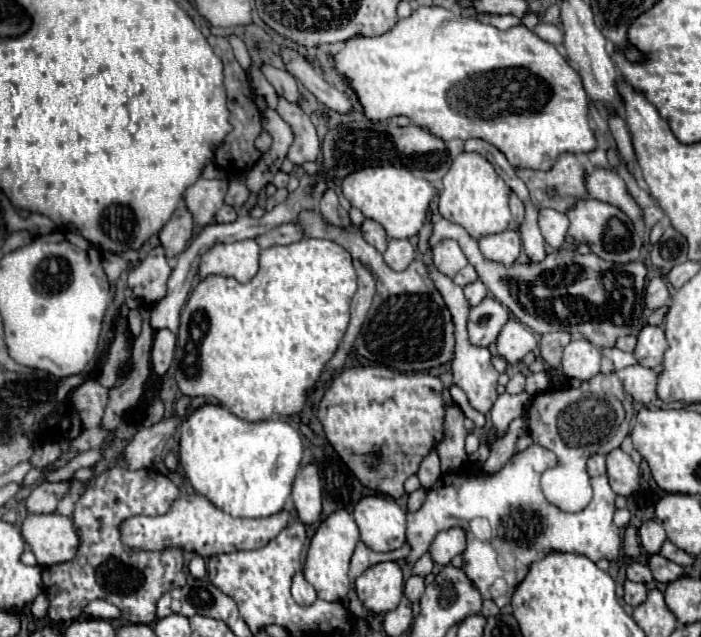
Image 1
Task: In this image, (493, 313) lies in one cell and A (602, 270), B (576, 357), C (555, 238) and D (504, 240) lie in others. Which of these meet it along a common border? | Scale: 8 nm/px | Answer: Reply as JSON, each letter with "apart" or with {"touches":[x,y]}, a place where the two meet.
{"A":{"touches":[500,303]},"B":"apart","C":"apart","D":"apart"}

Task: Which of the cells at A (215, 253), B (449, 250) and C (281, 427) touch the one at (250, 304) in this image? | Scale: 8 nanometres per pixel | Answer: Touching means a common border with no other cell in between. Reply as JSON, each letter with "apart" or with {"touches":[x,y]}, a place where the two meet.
{"A":{"touches":[232,276]},"B":"apart","C":{"touches":[244,418]}}

